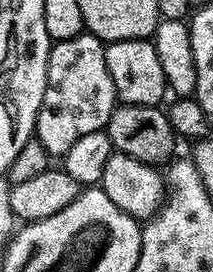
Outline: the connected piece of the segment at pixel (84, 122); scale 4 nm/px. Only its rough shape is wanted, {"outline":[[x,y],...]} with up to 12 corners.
{"outline":[[88,31],[49,46],[35,140],[64,158],[119,104]]}

